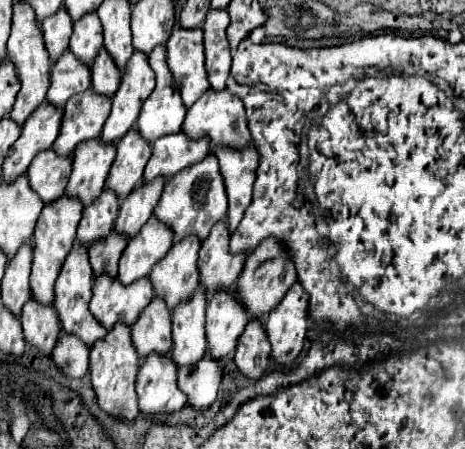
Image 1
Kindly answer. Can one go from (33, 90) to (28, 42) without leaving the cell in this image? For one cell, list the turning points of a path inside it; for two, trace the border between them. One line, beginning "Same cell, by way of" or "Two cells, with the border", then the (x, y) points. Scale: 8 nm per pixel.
Same cell, by way of (29, 72)

